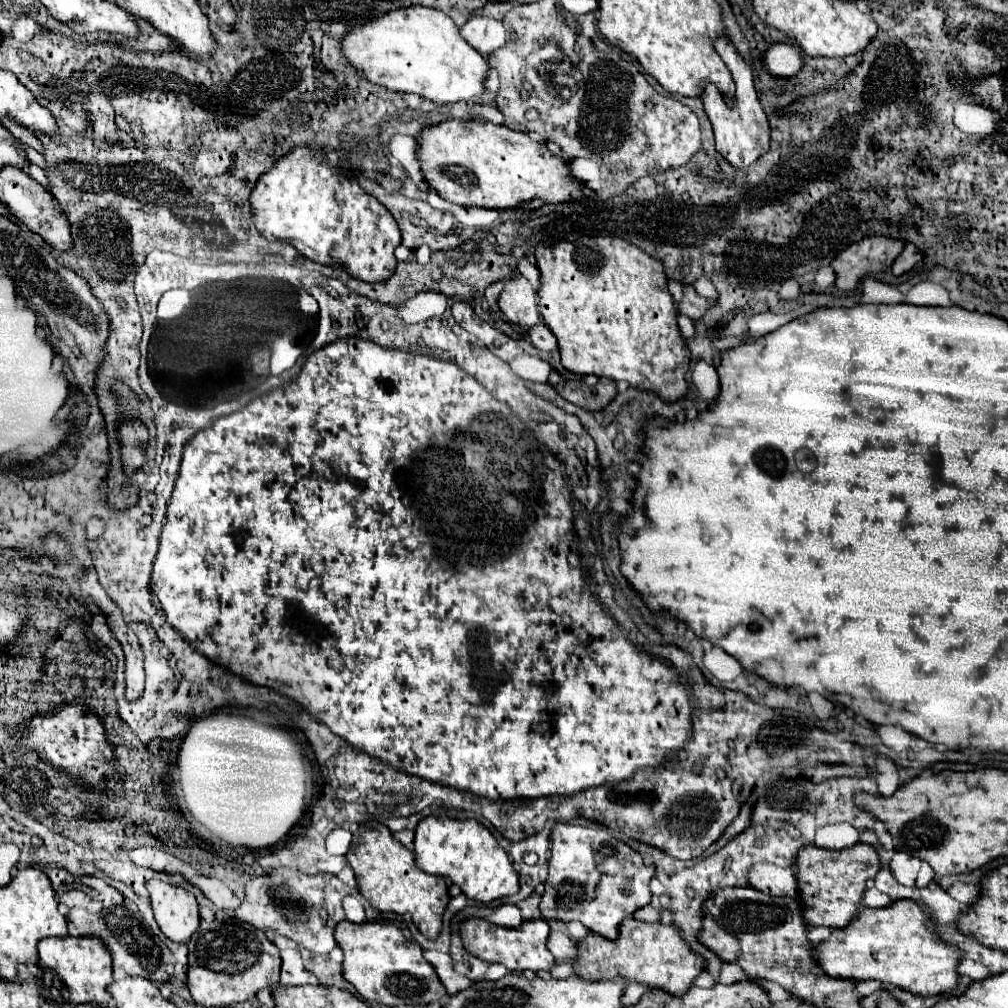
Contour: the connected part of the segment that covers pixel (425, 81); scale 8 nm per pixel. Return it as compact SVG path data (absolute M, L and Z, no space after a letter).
M405 7L391 11L377 21L371 21L363 27L353 29L343 37L343 51L351 65L365 73L371 83L383 85L397 93L417 93L423 99L435 101L439 105L479 99L485 93L485 79L489 73L489 61L477 49L469 47L469 43L461 37L459 27L453 23L449 15L443 11L433 11L431 7Z

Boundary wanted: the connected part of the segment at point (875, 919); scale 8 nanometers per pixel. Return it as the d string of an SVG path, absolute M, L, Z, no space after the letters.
M899 899L889 907L859 911L849 927L833 931L829 939L817 945L819 965L833 977L867 981L877 979L903 987L915 995L941 995L959 985L957 965L963 951L939 937L931 911L913 899Z

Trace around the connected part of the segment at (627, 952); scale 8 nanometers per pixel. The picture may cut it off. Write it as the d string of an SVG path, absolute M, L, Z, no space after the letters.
M635 917L621 923L619 937L615 941L589 933L589 937L579 943L579 957L575 963L575 973L583 979L599 981L621 975L649 987L663 987L671 995L685 995L701 971L705 971L705 959L689 947L677 927L671 923L647 923Z

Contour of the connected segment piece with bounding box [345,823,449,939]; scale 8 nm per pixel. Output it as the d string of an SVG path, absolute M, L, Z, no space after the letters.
M383 823L375 827L361 825L353 835L351 849L345 857L355 871L359 891L377 911L391 911L399 915L409 913L413 917L413 923L427 939L439 937L443 927L443 913L449 903L447 883L443 877L421 871L415 863L413 851L405 849L397 839L393 839L393 833Z

